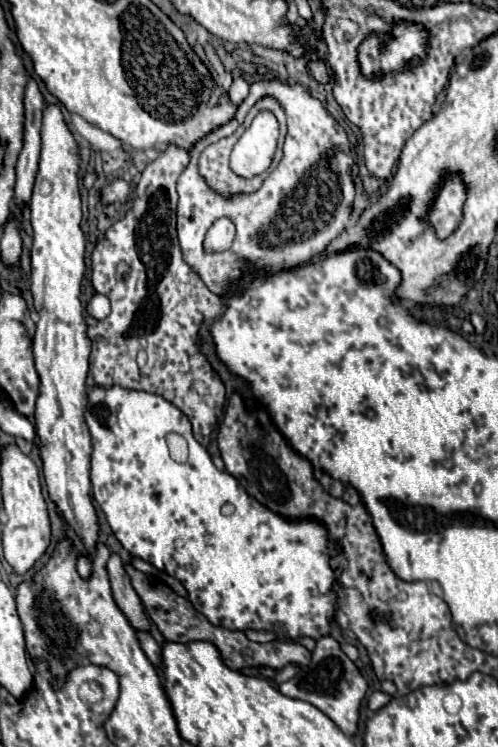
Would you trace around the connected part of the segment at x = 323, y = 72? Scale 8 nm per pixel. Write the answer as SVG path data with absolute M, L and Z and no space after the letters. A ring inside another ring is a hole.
M316 57L316 59L308 61L308 63L306 63L306 69L308 69L308 73L310 73L318 83L322 83L322 85L330 83L328 69L326 69L326 65L324 65L324 61L322 61L320 57Z

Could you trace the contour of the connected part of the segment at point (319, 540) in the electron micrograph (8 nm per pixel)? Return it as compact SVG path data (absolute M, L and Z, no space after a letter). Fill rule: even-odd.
M94 385L86 391L86 399L86 425L92 435L90 479L94 499L126 551L176 577L186 587L194 607L218 627L232 631L266 629L292 639L328 635L334 617L332 583L336 579L328 559L334 555L334 547L318 523L286 523L286 519L278 519L268 507L262 507L230 473L216 469L208 451L194 439L186 415L160 395L118 385ZM170 433L178 433L188 441L188 463L176 463L170 457L166 443ZM224 503L234 505L232 515L220 513Z

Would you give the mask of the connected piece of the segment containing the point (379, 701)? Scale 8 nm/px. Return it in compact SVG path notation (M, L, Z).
M374 691L374 693L368 697L368 709L370 709L370 711L378 711L378 709L384 707L388 701L390 701L390 695L386 695L386 693L382 693L382 691Z

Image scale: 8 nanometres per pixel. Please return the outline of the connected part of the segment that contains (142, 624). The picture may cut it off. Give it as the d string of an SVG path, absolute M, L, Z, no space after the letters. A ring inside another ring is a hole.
M118 553L110 555L106 569L108 569L114 601L120 607L120 611L128 617L128 621L132 623L134 629L150 629L148 619L144 615L144 607L142 607L142 603L140 603L140 599L130 583L130 577L128 577Z

